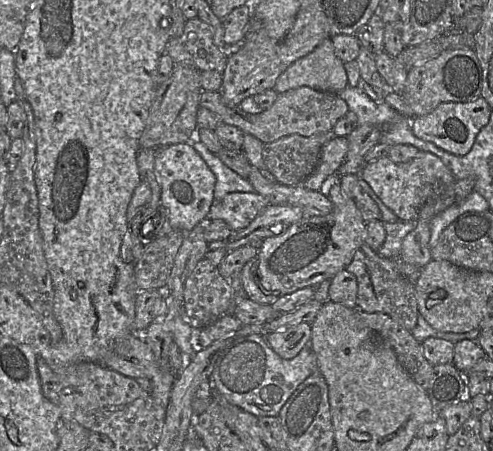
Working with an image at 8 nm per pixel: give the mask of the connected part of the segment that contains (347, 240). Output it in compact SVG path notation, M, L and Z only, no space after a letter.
M338 179L327 184L325 195L333 203L329 214L303 217L280 234L261 241L256 256L241 271L242 288L248 299L271 305L286 294L332 279L350 264L355 251L364 243L367 222L355 202L343 192Z

